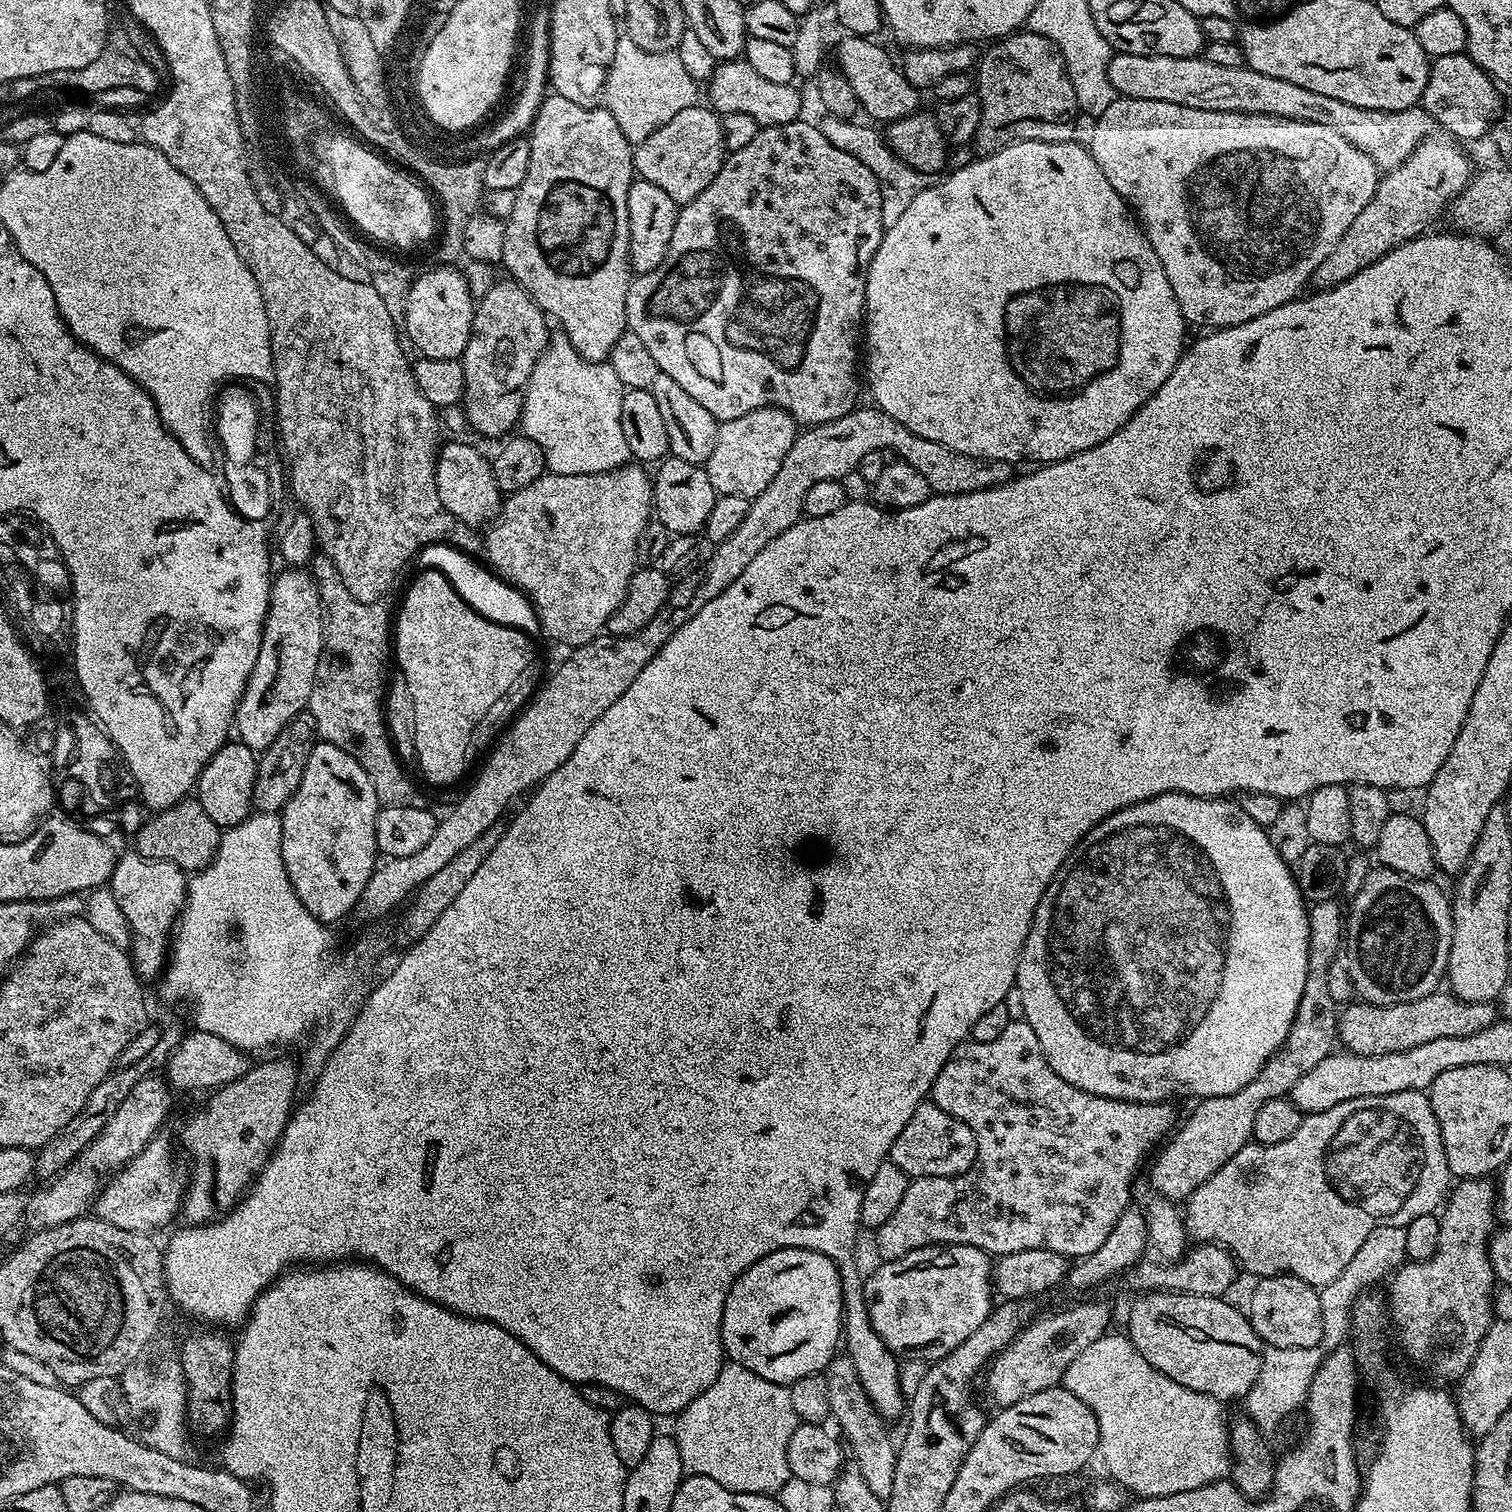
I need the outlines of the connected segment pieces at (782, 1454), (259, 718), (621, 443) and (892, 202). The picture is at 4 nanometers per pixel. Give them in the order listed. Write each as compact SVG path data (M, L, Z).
M725 1363L718 1378L714 1378L709 1388L702 1390L698 1398L694 1398L685 1406L676 1422L674 1439L684 1463L685 1473L714 1478L714 1482L726 1486L732 1492L776 1494L789 1480L786 1450L790 1434L794 1434L798 1421L794 1406L790 1406L790 1394L785 1385L770 1382L746 1370L746 1366L741 1364Z
M291 566L275 577L272 582L272 593L268 603L268 613L264 619L264 633L258 650L258 662L254 662L254 670L246 682L246 690L236 707L234 732L239 743L245 744L254 753L266 751L282 734L282 730L293 718L308 707L308 699L314 690L314 678L318 670L318 658L324 645L324 629L326 617L324 607L318 594L318 586L311 571Z
M553 335L530 374L519 427L523 435L542 446L549 473L602 474L621 468L632 460L630 446L626 446L626 437L622 435L625 391L611 363L590 362L574 350L570 337Z
M825 113L822 120L818 122L818 127L822 134L838 150L845 150L846 154L853 154L864 166L870 168L870 172L875 174L878 180L879 193L882 197L882 222L884 228L894 226L898 222L899 215L907 209L914 198L921 193L922 189L928 185L927 177L913 168L909 167L900 157L888 146L887 141L872 128L871 125L856 124L854 120L844 120Z

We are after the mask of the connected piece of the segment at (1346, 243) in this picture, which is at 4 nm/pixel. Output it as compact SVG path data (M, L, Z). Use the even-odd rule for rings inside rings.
M1436 135L1419 141L1416 149L1397 168L1387 169L1379 177L1374 198L1366 202L1362 214L1350 222L1350 230L1338 238L1338 246L1334 246L1334 250L1326 254L1322 266L1314 270L1310 281L1313 289L1338 286L1346 282L1346 278L1381 260L1391 248L1397 248L1405 240L1413 240L1421 235L1427 229L1424 227L1428 222L1439 212L1441 215L1452 199L1468 185L1474 175L1474 167L1468 161L1467 154L1459 148L1461 145L1455 139Z

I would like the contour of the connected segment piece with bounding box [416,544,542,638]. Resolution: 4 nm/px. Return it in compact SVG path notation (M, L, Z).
M428 544L420 549L416 556L416 562L419 562L421 569L442 573L458 591L459 596L475 612L498 625L518 629L530 638L536 637L537 633L540 634L542 629L539 616L536 613L535 605L527 595L490 571L485 565L480 566L475 560L473 555L449 544Z

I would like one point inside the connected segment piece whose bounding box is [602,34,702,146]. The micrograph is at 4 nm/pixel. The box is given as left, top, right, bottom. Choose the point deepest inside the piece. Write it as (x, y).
(644, 89)

